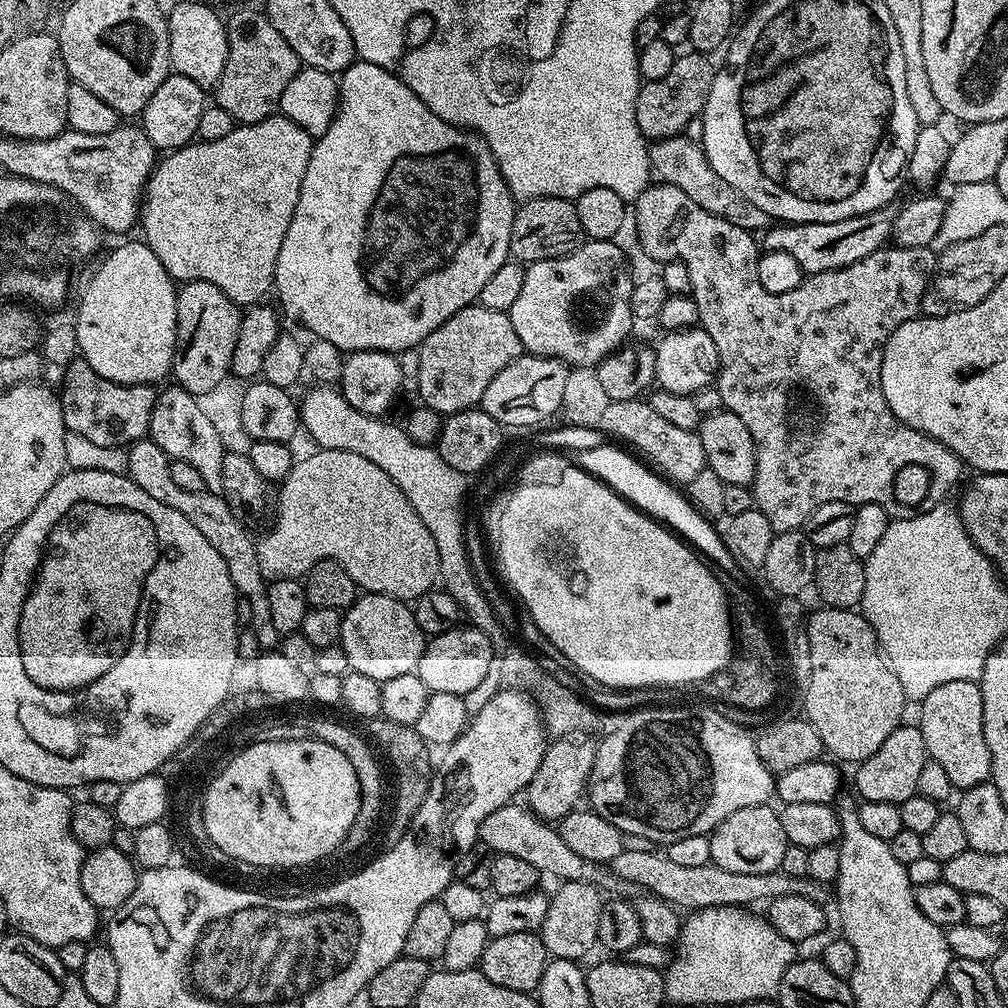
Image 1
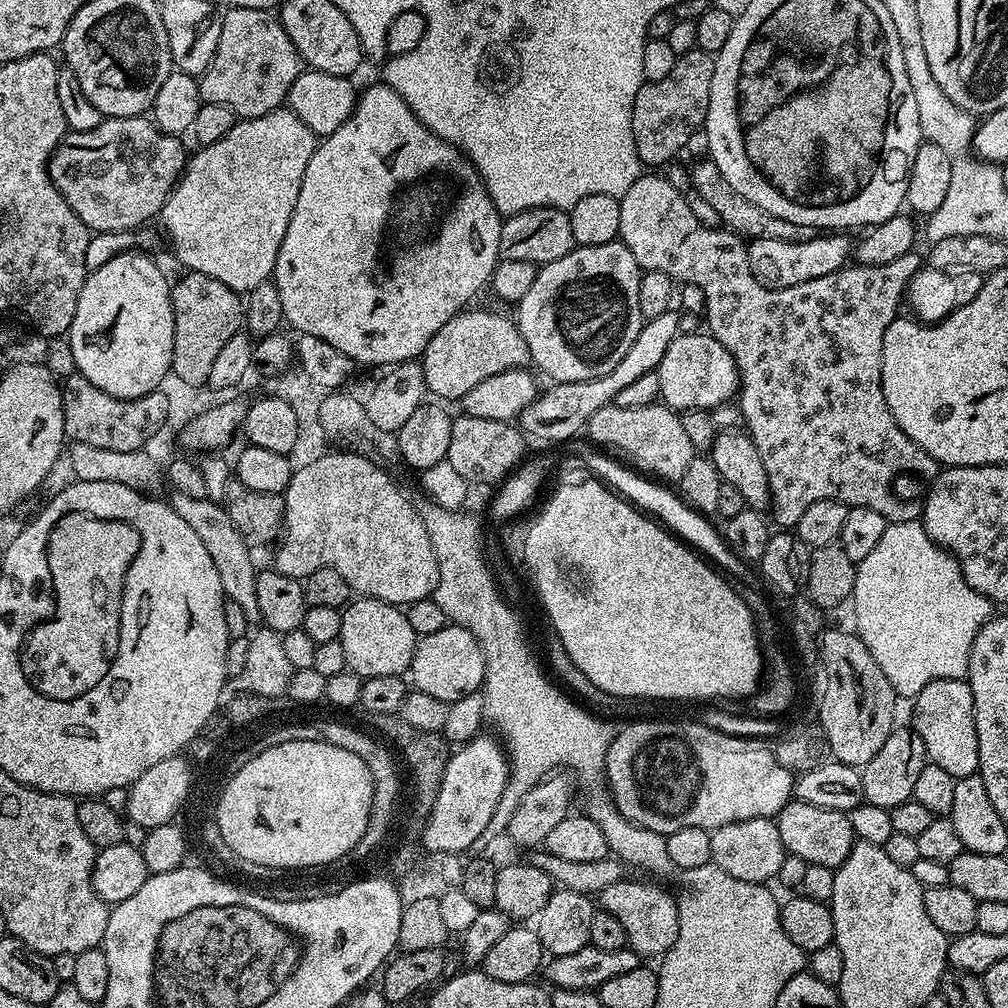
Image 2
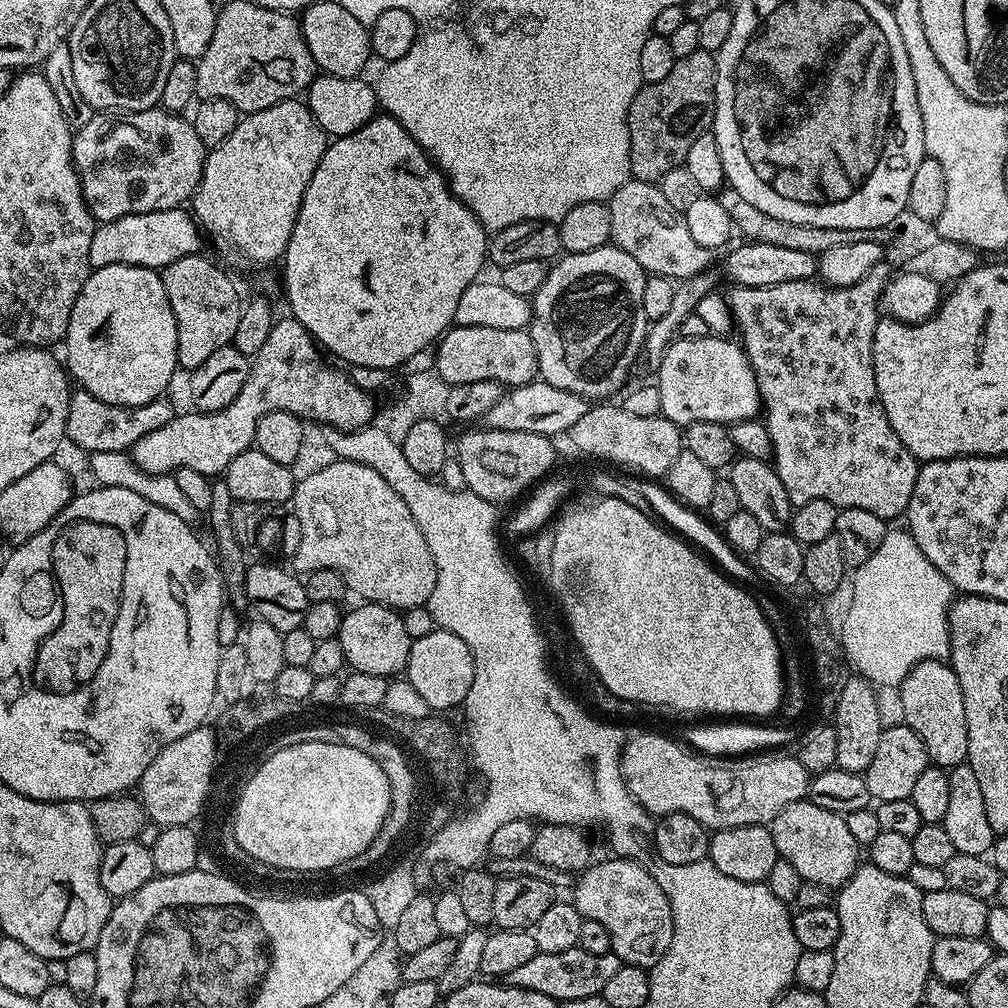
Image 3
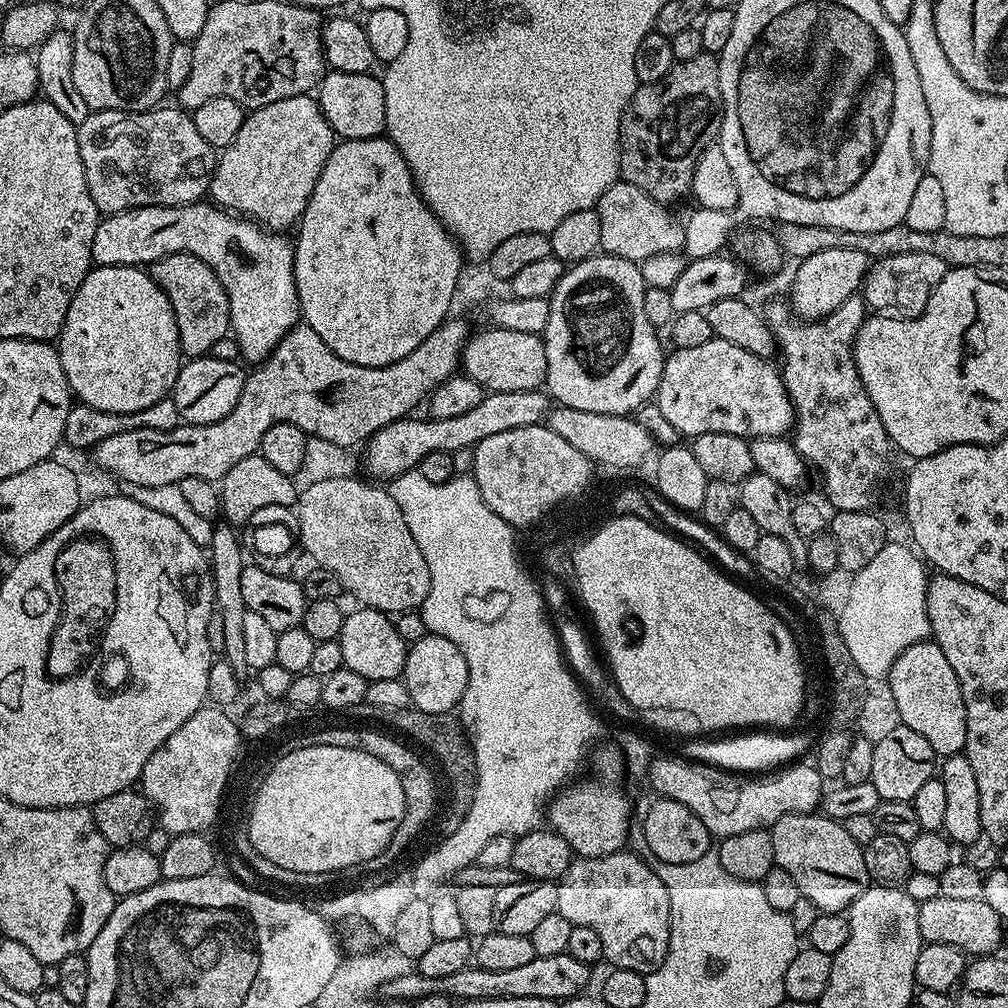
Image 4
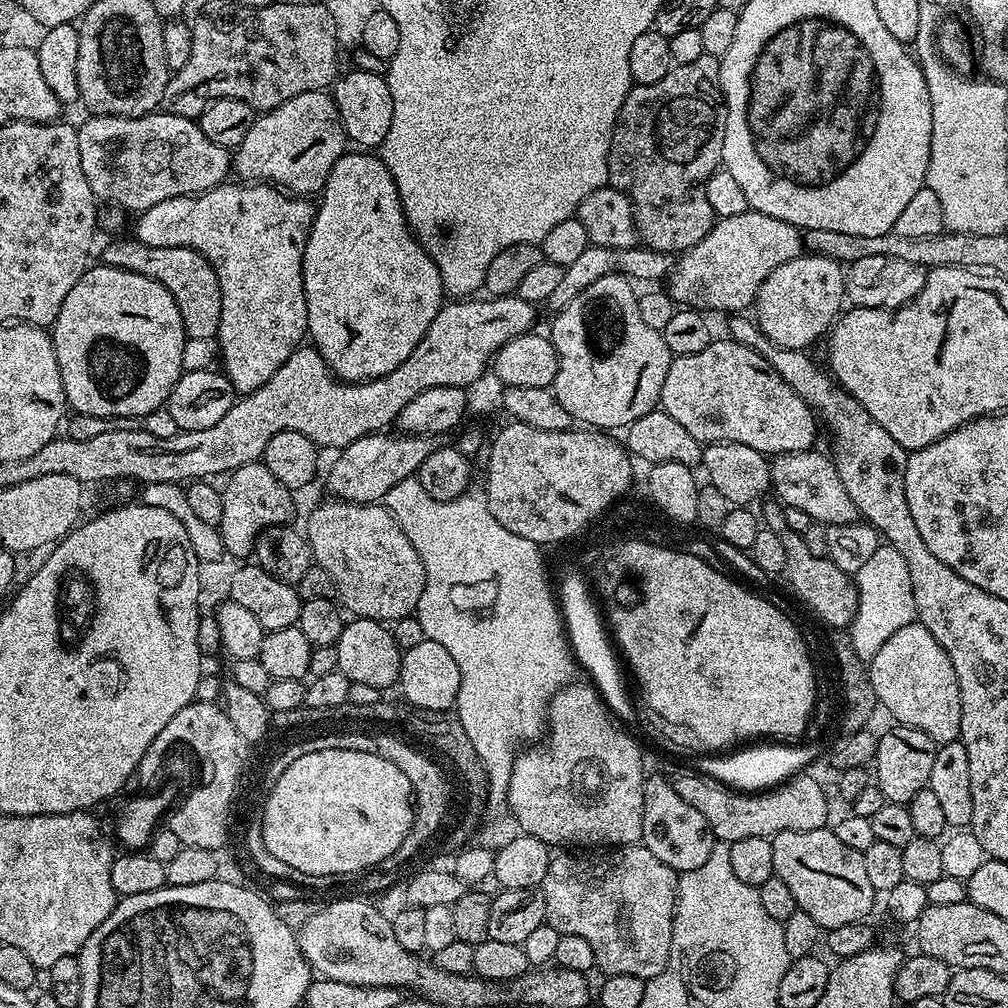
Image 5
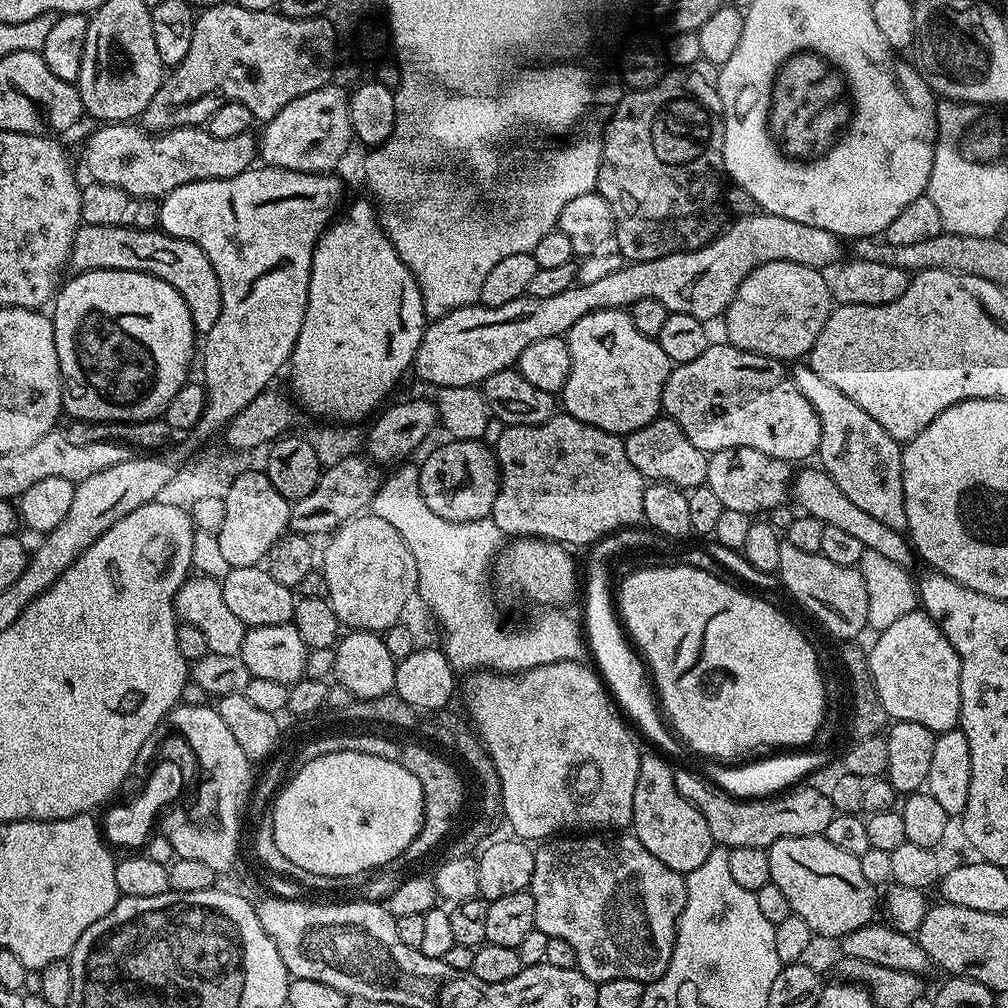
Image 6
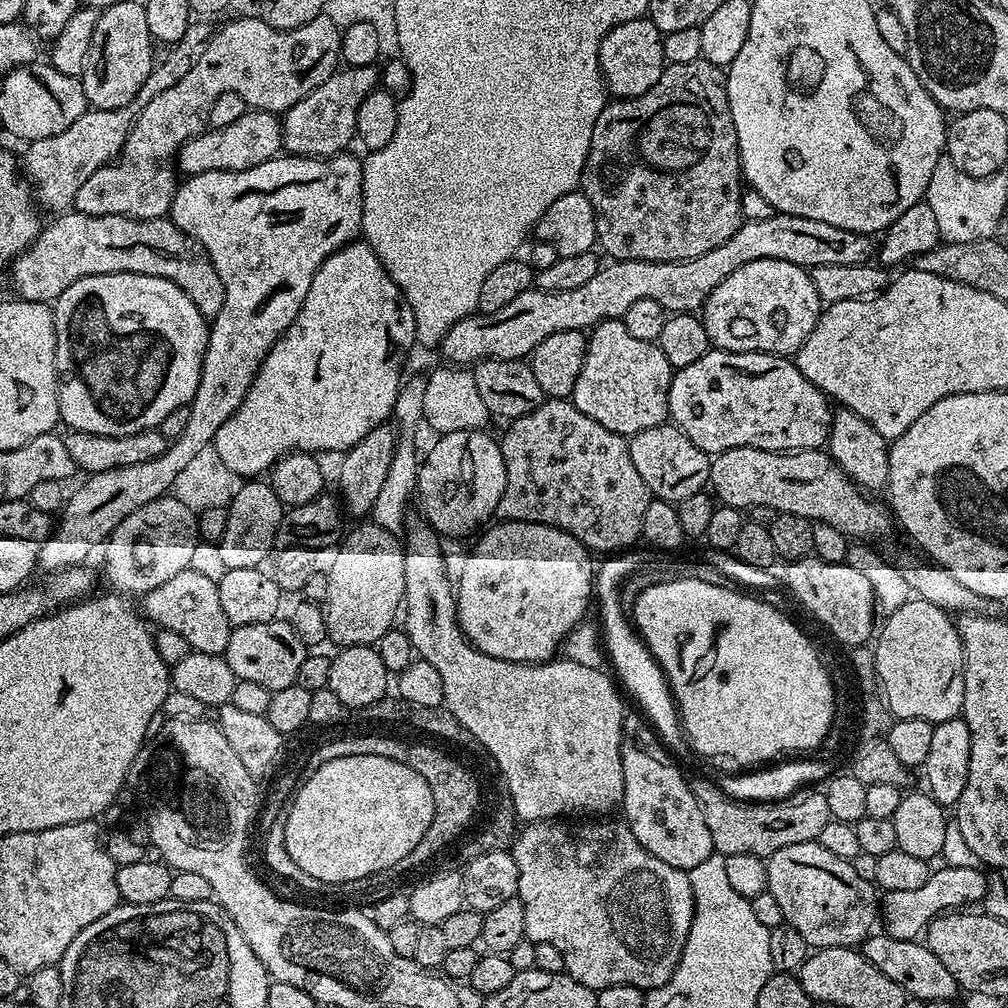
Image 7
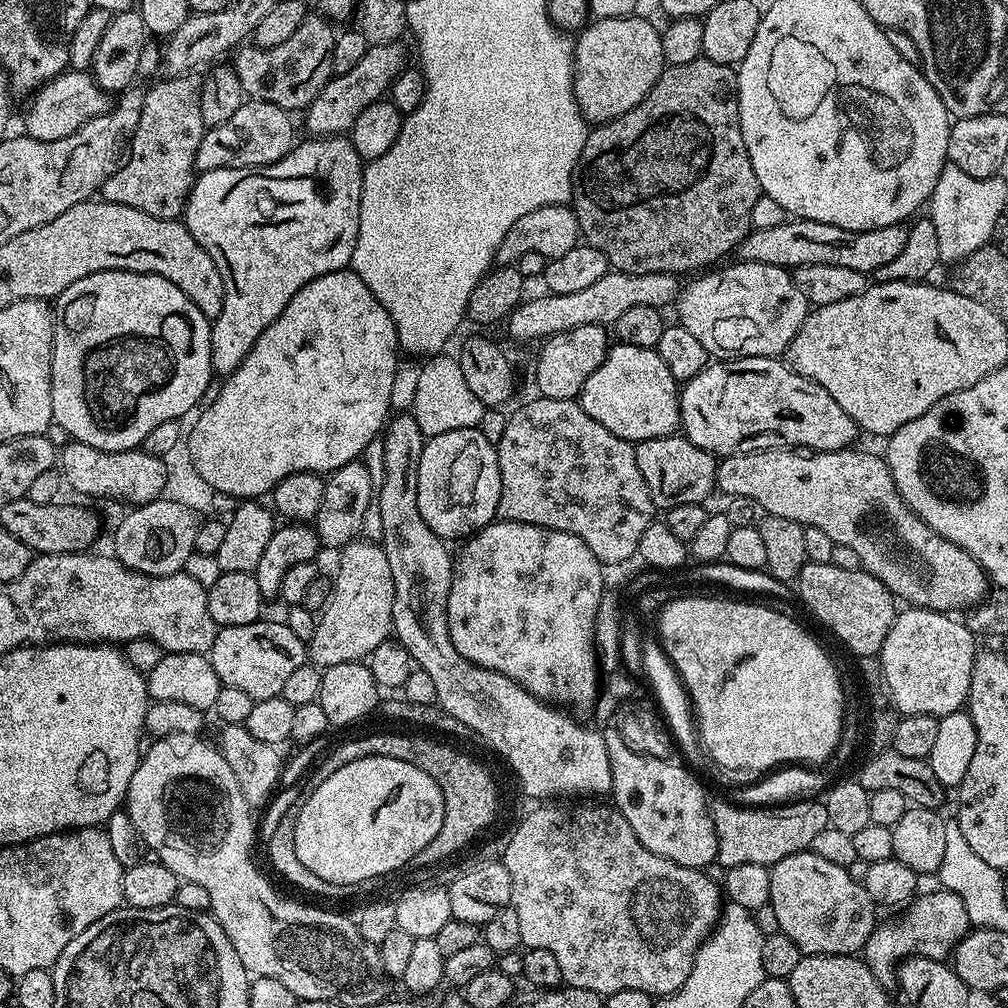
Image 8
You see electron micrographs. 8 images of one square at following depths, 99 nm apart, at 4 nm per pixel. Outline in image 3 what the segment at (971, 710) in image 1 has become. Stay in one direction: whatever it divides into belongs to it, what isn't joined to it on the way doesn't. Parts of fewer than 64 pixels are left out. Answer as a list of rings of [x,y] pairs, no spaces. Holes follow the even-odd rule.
[[[923,660],[899,686],[903,709],[905,711],[904,723],[926,746],[929,761],[937,768],[951,770],[965,763],[968,758],[968,739],[966,738],[966,706],[962,702],[962,686],[958,686],[958,678],[954,674],[951,663],[943,660]]]

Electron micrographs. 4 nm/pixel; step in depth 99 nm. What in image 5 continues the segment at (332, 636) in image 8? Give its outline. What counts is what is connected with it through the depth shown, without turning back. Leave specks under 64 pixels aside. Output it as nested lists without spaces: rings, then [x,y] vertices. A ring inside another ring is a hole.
[[[339,498],[325,499],[310,517],[307,538],[313,561],[330,570],[336,583],[339,603],[349,613],[352,611],[353,617],[395,622],[398,618],[415,613],[426,582],[422,558],[418,558],[418,550],[414,550],[410,538],[402,534],[398,522],[383,503],[355,504]]]

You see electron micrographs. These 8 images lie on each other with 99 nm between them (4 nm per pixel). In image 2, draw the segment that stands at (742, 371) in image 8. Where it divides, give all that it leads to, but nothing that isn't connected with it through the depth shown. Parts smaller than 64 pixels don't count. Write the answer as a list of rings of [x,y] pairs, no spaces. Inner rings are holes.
[[[700,332],[676,335],[674,342],[670,342],[670,350],[662,354],[658,371],[660,400],[679,413],[711,410],[729,403],[740,386],[740,375],[736,373],[736,363],[730,350],[726,350],[726,346],[722,346],[722,342],[710,334]]]

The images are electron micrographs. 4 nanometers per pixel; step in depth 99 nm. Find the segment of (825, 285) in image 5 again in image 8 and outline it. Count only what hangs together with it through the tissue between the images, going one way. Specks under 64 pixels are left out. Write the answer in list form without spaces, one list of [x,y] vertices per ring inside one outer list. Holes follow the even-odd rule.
[[[753,260],[735,263],[729,268],[705,271],[693,284],[685,283],[674,304],[675,319],[702,342],[709,357],[783,357],[808,317],[806,294],[802,294],[789,269]]]

